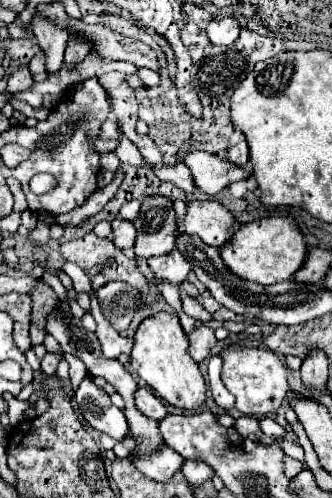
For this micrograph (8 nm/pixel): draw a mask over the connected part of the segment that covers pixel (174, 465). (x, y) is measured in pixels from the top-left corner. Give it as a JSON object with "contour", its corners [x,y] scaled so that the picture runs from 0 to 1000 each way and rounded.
{"contour":[[[491,898],[473,914],[437,914],[425,922],[401,922],[413,942],[425,942],[449,962],[509,966],[533,946],[545,946],[557,922],[515,906],[515,898]]]}

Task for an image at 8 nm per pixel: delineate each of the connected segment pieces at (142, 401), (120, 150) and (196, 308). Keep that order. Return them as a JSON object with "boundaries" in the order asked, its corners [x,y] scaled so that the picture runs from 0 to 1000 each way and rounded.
{"boundaries":[[[[419,777],[419,781],[413,781],[407,813],[413,813],[413,821],[419,821],[431,833],[443,833],[443,837],[455,837],[455,841],[473,841],[473,845],[485,845],[485,841],[503,833],[503,817],[497,817],[497,813],[485,809],[485,801],[473,801],[473,797],[461,793],[461,785],[443,781],[443,777]]],[[[364,267],[358,291],[352,291],[352,299],[346,299],[346,311],[358,315],[358,323],[364,323],[370,331],[401,331],[401,335],[413,335],[413,331],[443,331],[437,319],[431,319],[431,311],[419,311],[419,307],[425,307],[425,303],[413,299],[413,291],[395,287],[395,283]]],[[[557,592],[545,604],[551,604],[551,629],[563,629],[569,637],[581,637],[587,645],[605,645],[605,649],[636,645],[636,633],[605,616],[605,608],[593,600]]]]}

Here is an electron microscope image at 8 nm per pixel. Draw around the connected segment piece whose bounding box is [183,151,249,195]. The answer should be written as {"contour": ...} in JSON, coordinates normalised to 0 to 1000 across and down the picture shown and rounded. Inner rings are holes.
{"contour":[[[575,303],[569,311],[557,311],[551,327],[575,339],[587,380],[630,392],[648,392],[690,367],[726,363],[750,351],[732,335],[666,323],[654,311],[617,303]]]}

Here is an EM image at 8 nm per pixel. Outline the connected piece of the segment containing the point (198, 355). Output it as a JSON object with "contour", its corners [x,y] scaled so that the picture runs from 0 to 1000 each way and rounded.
{"contour":[[[593,653],[593,657],[569,669],[569,713],[575,713],[593,729],[605,729],[605,725],[630,713],[630,705],[642,701],[648,689],[654,689],[654,681],[648,681],[642,661],[623,657],[623,653]]]}

